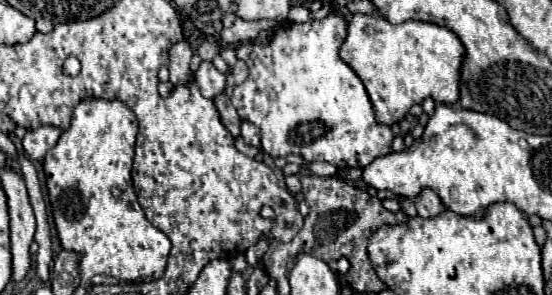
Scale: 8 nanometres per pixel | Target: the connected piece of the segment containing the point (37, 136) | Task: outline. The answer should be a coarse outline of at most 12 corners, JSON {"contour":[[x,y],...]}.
{"contour":[[55,126],[27,130],[23,150],[31,160],[43,160],[61,136]]}

